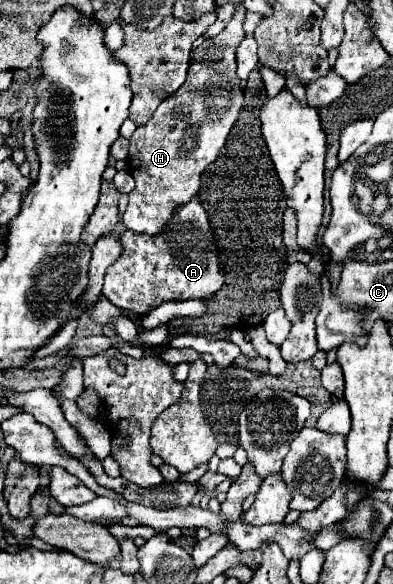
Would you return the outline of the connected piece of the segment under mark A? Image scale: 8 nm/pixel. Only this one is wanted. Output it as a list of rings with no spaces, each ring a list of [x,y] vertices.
[[[191,197],[187,203],[175,207],[159,235],[125,231],[121,243],[123,255],[109,267],[103,285],[103,295],[119,309],[147,315],[165,301],[207,299],[225,283],[219,263],[219,243],[215,243],[215,233],[211,239],[211,221],[199,197]]]

